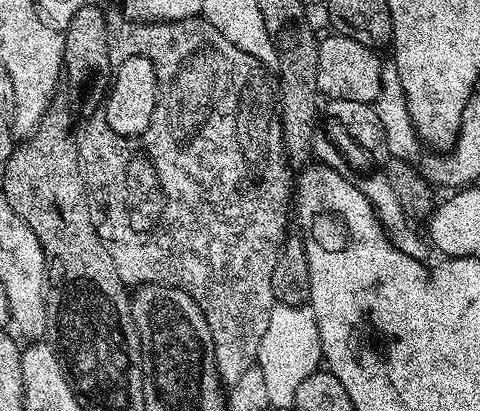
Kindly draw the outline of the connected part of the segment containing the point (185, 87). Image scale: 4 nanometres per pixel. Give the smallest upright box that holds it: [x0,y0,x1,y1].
[76,16,294,387]

